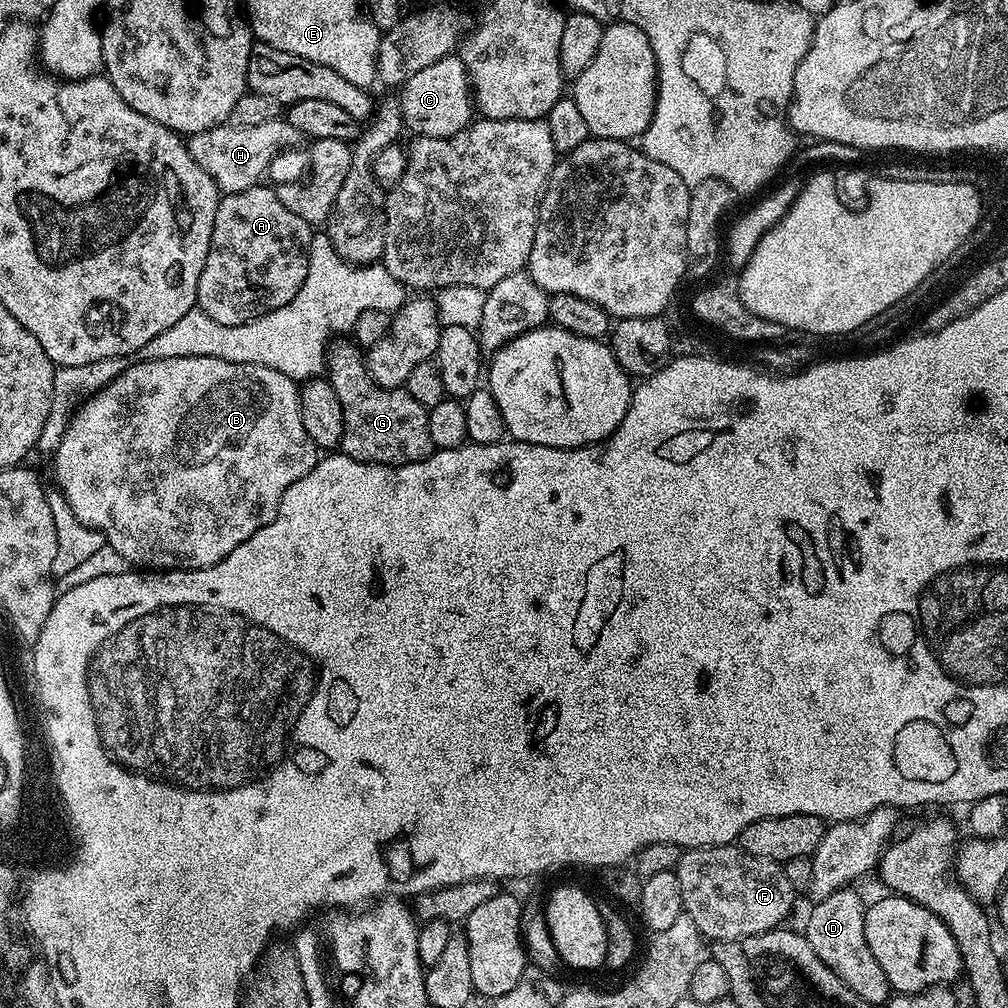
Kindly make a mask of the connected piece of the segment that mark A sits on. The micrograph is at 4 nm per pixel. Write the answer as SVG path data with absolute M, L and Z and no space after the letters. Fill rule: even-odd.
M257 186L241 192L229 192L221 195L220 205L214 214L214 230L210 234L210 250L206 254L206 266L202 266L202 274L198 278L196 303L203 312L210 314L210 318L214 318L214 322L222 322L222 326L242 326L242 322L250 322L262 314L270 314L270 310L278 310L278 306L286 306L286 302L290 302L290 298L294 298L294 294L298 294L298 290L302 290L302 282L306 282L310 242L314 235L313 225L306 223L302 218L298 218L298 214L294 214L294 210L282 206L275 187L264 187Z

